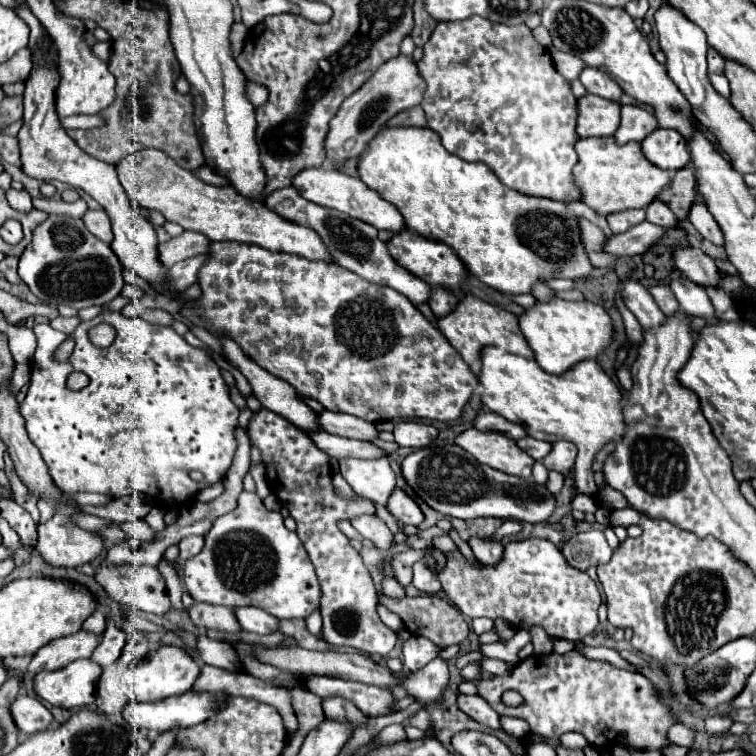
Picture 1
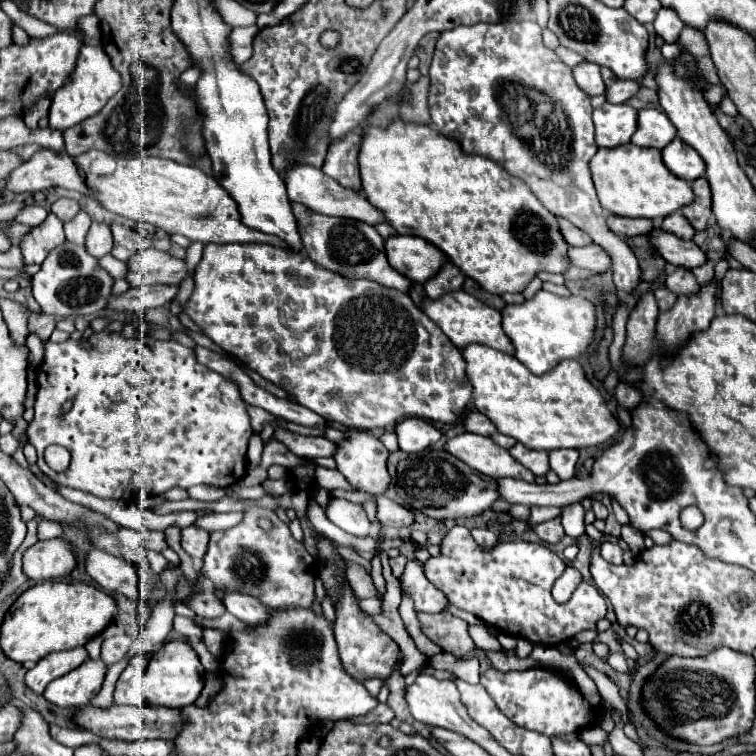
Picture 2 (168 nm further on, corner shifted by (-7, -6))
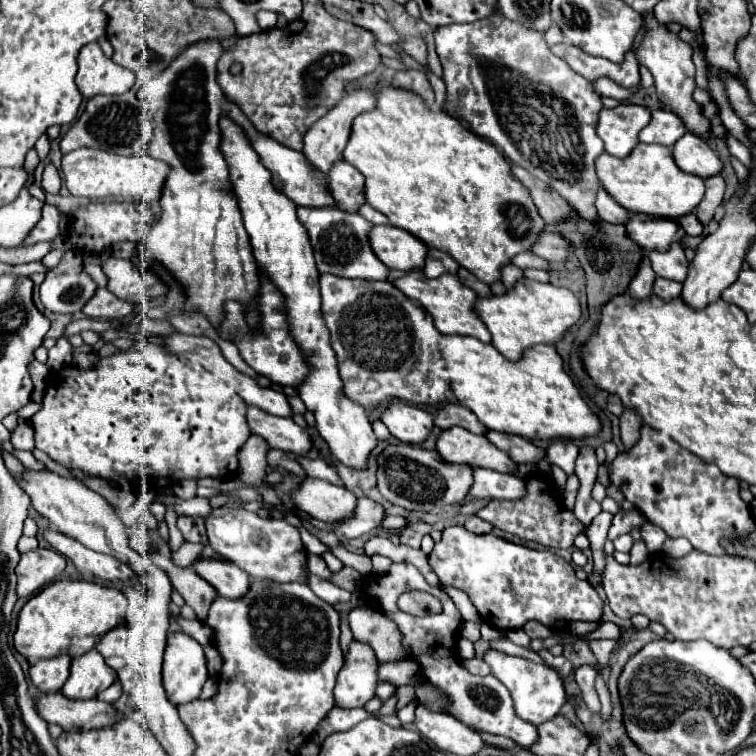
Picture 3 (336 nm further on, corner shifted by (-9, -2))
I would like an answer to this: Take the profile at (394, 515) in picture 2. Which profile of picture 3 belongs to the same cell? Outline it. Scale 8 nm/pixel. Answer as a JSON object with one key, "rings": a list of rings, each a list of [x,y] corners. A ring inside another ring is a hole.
{"rings":[[[358,498],[358,510],[356,510],[354,518],[350,518],[350,522],[338,524],[338,530],[346,538],[356,538],[356,536],[376,530],[382,524],[382,520],[384,520],[382,504],[378,504],[370,498]]]}

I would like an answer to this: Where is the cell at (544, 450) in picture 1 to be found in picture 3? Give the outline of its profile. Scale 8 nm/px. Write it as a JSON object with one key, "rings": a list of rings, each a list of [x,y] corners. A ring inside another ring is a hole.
{"rings":[[[490,430],[486,434],[486,438],[494,446],[498,446],[500,450],[508,452],[508,456],[514,458],[514,462],[518,462],[518,464],[538,464],[546,454],[546,450],[534,446],[528,438],[518,438],[514,434],[504,434],[504,432]]]}

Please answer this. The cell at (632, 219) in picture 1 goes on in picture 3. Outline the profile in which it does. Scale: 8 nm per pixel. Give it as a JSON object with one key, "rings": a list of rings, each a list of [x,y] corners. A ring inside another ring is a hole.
{"rings":[[[604,188],[598,190],[598,196],[596,196],[596,208],[598,208],[598,214],[602,220],[610,222],[610,224],[626,224],[630,220],[630,212],[624,210],[618,202],[614,202]]]}

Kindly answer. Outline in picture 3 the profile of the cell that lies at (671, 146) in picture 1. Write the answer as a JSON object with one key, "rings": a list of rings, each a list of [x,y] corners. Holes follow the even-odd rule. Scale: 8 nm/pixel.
{"rings":[[[684,134],[674,146],[672,146],[672,156],[678,164],[688,174],[708,178],[714,176],[722,170],[722,162],[718,154],[696,134]]]}

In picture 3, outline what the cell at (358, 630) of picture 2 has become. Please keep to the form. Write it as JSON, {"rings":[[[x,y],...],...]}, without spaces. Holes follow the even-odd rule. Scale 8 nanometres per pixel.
{"rings":[[[352,638],[344,654],[344,666],[338,672],[334,698],[340,708],[364,706],[378,684],[378,658],[370,644]]]}

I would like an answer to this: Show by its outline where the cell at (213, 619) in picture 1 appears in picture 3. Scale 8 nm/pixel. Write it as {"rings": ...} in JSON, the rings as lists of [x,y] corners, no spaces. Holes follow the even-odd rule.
{"rings":[[[160,554],[160,562],[158,566],[162,570],[166,570],[174,590],[180,592],[180,596],[186,600],[186,604],[190,608],[194,608],[198,620],[206,620],[208,616],[208,608],[210,604],[218,598],[218,592],[204,580],[200,578],[192,568],[178,568],[170,562],[170,556],[162,556]]]}

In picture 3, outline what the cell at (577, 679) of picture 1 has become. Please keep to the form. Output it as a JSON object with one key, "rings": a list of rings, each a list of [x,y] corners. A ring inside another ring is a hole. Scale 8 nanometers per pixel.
{"rings":[[[488,650],[484,654],[484,662],[490,666],[492,676],[496,676],[508,688],[508,692],[514,700],[516,716],[520,716],[522,720],[532,722],[534,726],[538,726],[542,722],[552,720],[560,712],[560,708],[566,704],[562,678],[558,676],[556,670],[552,670],[544,664],[534,664],[530,660],[508,656],[508,654],[496,652],[496,650]]]}

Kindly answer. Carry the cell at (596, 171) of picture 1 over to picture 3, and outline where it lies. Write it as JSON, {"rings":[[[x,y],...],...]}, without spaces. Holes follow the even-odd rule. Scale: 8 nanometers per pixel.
{"rings":[[[638,144],[624,160],[604,152],[596,160],[596,174],[604,190],[630,212],[676,220],[682,214],[690,214],[704,198],[704,180],[682,172],[676,166],[670,148],[660,144]]]}

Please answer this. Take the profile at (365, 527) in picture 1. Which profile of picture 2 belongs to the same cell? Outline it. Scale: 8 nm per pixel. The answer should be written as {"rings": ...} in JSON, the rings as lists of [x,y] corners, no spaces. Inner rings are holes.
{"rings":[[[330,498],[326,504],[326,518],[352,536],[368,536],[370,520],[360,504],[344,498]]]}

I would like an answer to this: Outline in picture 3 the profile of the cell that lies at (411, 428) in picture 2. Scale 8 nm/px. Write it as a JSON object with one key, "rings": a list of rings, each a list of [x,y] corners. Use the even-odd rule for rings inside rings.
{"rings":[[[392,402],[382,422],[392,436],[406,444],[422,444],[434,430],[434,416],[430,412],[404,402]]]}

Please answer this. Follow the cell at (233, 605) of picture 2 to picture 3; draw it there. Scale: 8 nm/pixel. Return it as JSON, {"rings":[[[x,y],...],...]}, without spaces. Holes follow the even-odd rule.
{"rings":[[[196,560],[194,570],[204,580],[208,580],[224,598],[242,598],[250,590],[250,576],[230,562]]]}

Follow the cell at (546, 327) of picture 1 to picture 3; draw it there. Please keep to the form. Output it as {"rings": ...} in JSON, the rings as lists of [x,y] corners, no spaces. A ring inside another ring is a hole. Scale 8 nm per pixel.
{"rings":[[[528,278],[518,282],[514,290],[504,296],[478,298],[478,312],[492,334],[492,346],[514,362],[536,344],[556,344],[562,340],[566,330],[572,328],[582,316],[580,302],[568,288],[558,288]]]}

